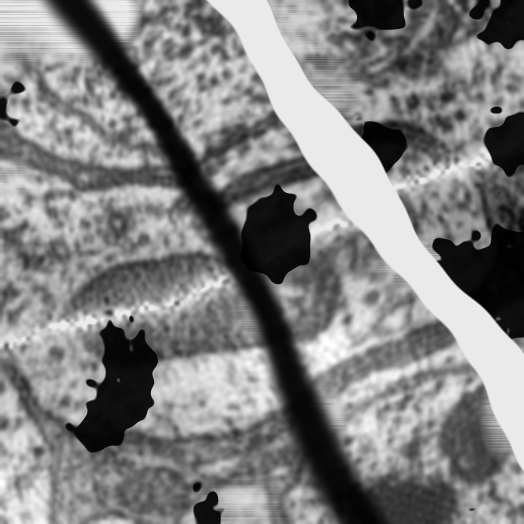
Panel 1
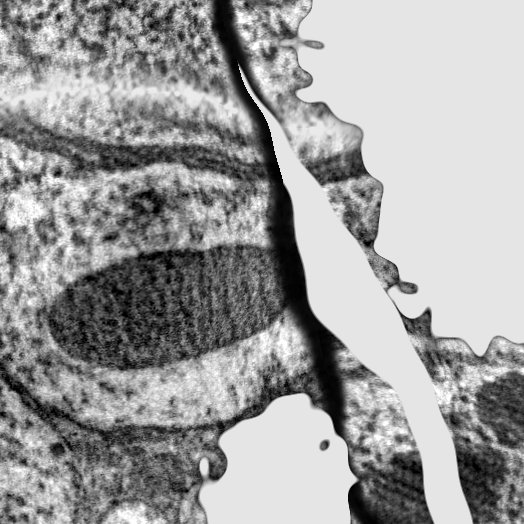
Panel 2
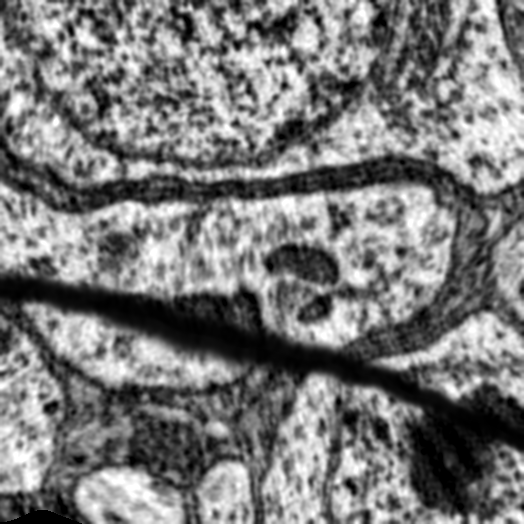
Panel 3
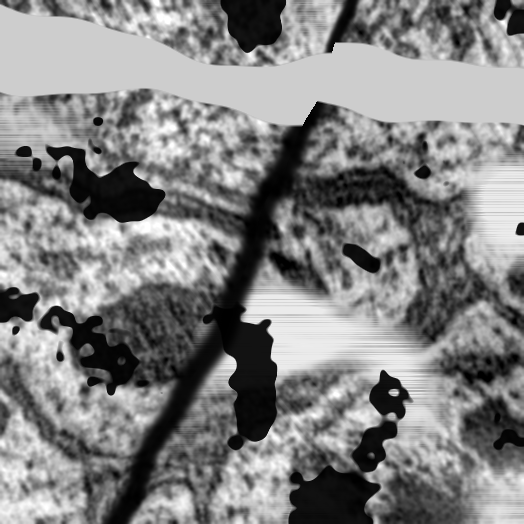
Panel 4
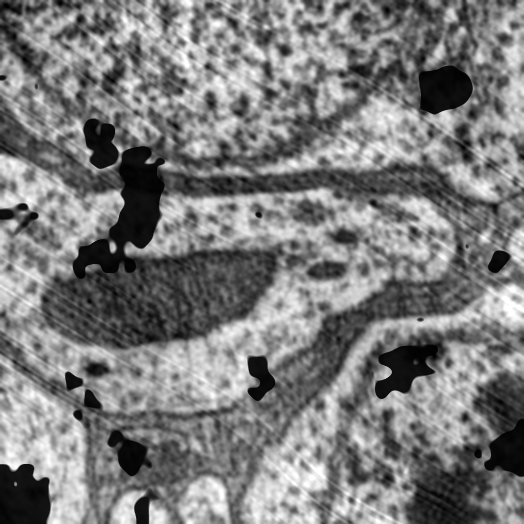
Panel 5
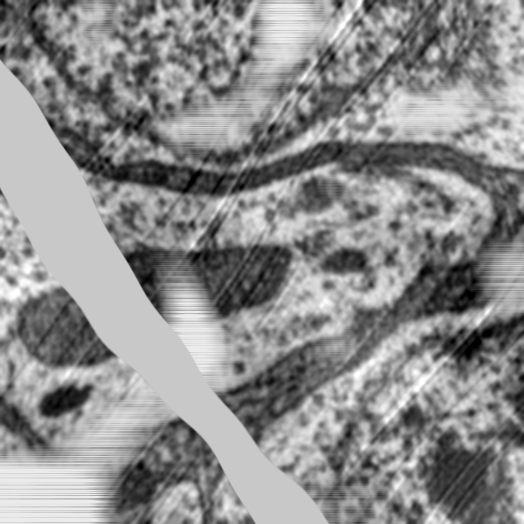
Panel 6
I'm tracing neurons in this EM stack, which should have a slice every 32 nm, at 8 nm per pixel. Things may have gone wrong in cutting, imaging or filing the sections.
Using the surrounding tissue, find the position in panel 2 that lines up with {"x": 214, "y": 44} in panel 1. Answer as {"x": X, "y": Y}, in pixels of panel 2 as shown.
{"x": 258, "y": 16}

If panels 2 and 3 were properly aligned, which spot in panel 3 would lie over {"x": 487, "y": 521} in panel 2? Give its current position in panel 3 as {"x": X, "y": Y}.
{"x": 488, "y": 489}

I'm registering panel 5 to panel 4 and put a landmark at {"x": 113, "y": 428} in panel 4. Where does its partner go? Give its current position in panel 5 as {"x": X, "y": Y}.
{"x": 99, "y": 388}

